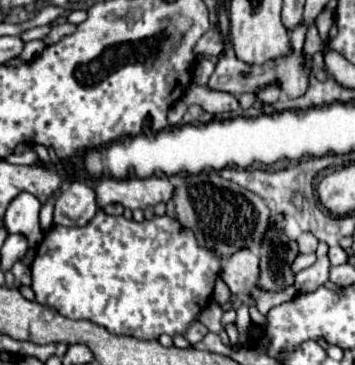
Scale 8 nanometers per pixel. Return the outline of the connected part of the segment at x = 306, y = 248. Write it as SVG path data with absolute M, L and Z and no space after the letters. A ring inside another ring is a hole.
M303 232L303 234L297 238L297 246L299 246L299 252L301 252L301 254L313 254L315 248L317 248L317 240L315 240L313 234Z

